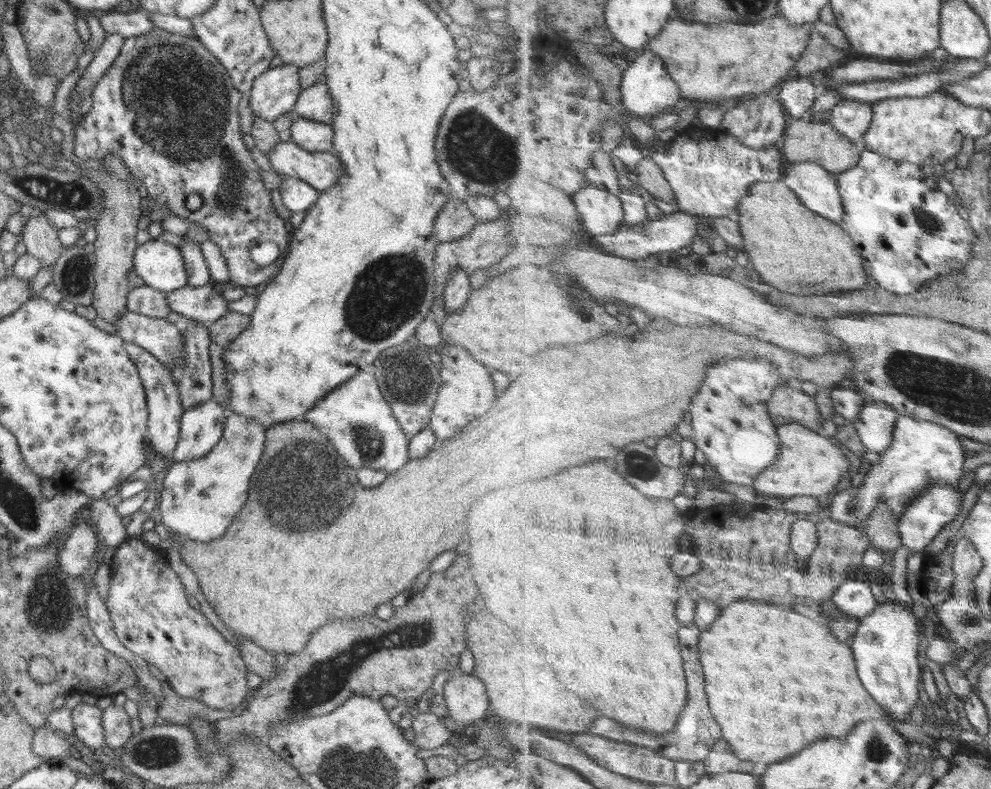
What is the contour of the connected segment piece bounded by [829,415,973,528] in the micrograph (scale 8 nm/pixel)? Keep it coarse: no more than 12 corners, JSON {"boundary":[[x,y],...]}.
{"boundary":[[900,415],[864,483],[839,488],[829,511],[868,525],[881,500],[900,523],[936,484],[973,464],[960,434]]}

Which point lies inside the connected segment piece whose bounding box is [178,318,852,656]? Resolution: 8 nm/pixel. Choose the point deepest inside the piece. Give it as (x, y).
(276, 574)

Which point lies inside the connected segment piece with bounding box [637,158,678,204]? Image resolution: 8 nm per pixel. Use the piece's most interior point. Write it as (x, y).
(650, 174)

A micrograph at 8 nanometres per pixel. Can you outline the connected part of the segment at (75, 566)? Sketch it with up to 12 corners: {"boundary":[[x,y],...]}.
{"boundary":[[81,523],[58,549],[66,576],[78,579],[94,567],[98,538]]}

